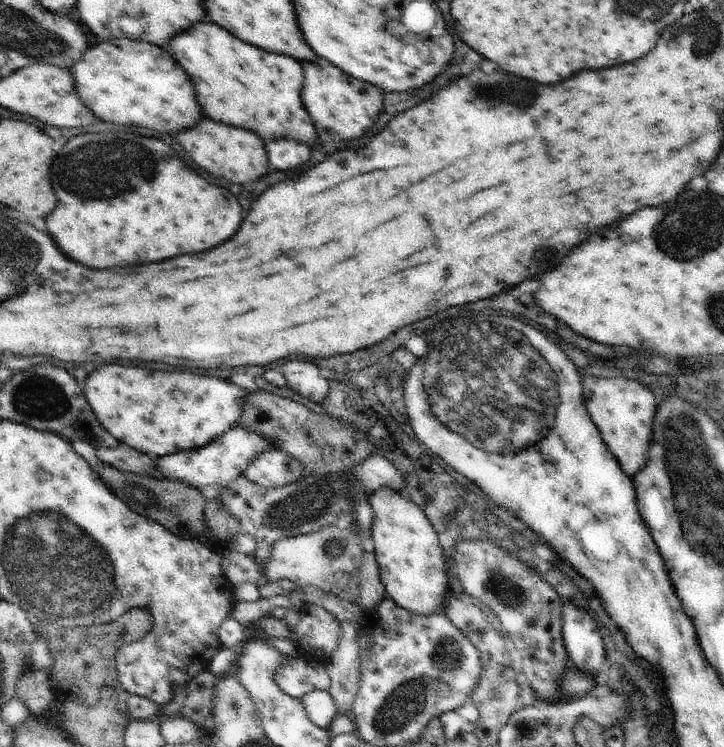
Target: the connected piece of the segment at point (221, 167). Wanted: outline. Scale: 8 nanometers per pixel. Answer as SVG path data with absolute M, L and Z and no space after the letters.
M204 118L200 124L196 125L196 128L180 132L176 136L176 140L200 168L204 168L212 176L224 178L232 184L256 182L256 180L260 180L260 176L266 176L270 172L270 162L268 162L268 156L264 150L264 142L260 140L260 136L256 136L248 130L232 128L232 126L218 124L212 119Z

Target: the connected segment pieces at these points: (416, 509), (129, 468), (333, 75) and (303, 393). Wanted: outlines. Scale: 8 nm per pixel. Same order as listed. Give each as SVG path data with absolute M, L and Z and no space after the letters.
M380 487L367 498L367 502L374 511L370 527L370 545L381 568L381 579L387 592L386 596L395 600L402 608L421 615L441 612L450 594L452 581L445 567L445 556L438 535L424 511L403 492L390 487Z
M120 443L115 449L96 448L95 455L98 460L114 466L118 470L164 479L157 472L156 458L130 448L127 444Z
M302 64L306 84L302 89L305 110L314 120L318 138L322 142L342 142L362 138L380 118L384 92L372 84L346 74L340 68L328 64Z
M288 362L282 368L278 368L284 378L287 387L308 403L322 405L328 396L329 380L320 376L320 370L312 364L304 362Z

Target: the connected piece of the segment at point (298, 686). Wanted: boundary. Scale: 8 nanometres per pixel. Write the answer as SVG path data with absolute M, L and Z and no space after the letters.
M288 659L275 670L273 676L282 692L299 699L312 691L328 691L331 685L323 660Z

